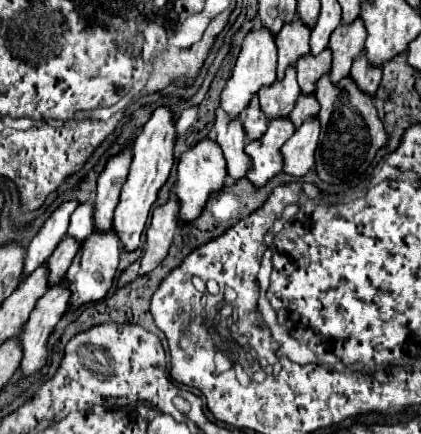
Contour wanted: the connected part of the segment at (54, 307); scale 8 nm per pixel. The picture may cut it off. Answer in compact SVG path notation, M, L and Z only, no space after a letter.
M62 278L58 284L50 284L48 292L42 298L38 298L36 308L32 310L22 330L24 358L20 368L24 374L38 372L46 364L48 336L62 318L62 314L66 312L68 302L70 302L70 282L66 278Z

